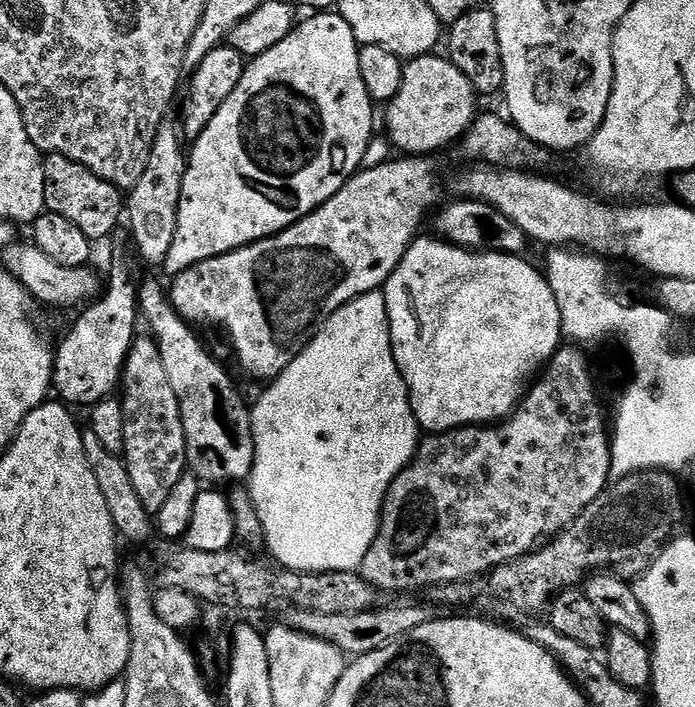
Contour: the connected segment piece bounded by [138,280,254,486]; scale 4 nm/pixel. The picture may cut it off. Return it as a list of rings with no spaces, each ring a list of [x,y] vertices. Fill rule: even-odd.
[[[148,280],[139,285],[139,311],[148,312],[148,324],[151,335],[161,350],[161,358],[171,389],[181,408],[182,427],[185,431],[185,458],[187,471],[194,473],[201,482],[208,486],[231,485],[233,482],[244,482],[252,475],[254,466],[254,430],[252,429],[252,414],[249,401],[240,397],[234,381],[228,377],[228,372],[204,349],[202,341],[196,337],[197,329],[183,320],[178,314],[169,289],[160,280]]]

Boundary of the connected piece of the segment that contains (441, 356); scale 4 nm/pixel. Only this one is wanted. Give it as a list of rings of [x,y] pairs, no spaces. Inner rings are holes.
[[[424,234],[413,240],[402,262],[394,270],[394,274],[390,274],[390,278],[384,283],[382,289],[390,322],[394,358],[408,387],[412,413],[416,415],[416,420],[425,433],[452,432],[456,428],[469,426],[490,426],[515,412],[516,405],[523,400],[524,393],[533,383],[534,377],[551,360],[557,348],[561,347],[562,333],[558,302],[554,298],[554,290],[550,290],[547,275],[541,269],[539,272],[534,265],[527,264],[523,255],[509,256],[506,252],[472,252],[469,248],[450,244],[443,238],[429,236]]]

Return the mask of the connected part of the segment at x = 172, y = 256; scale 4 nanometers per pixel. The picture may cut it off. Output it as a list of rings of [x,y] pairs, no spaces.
[[[321,11],[309,15],[309,20],[301,19],[291,34],[282,38],[274,50],[266,50],[266,54],[253,56],[247,61],[238,86],[234,86],[234,94],[222,102],[218,114],[210,118],[210,126],[194,141],[188,156],[188,169],[184,172],[182,182],[182,198],[178,202],[178,230],[174,230],[174,242],[170,245],[170,254],[166,254],[162,268],[174,277],[182,270],[194,266],[198,262],[206,262],[215,256],[233,252],[236,248],[245,248],[247,244],[255,244],[267,236],[276,236],[284,232],[292,224],[297,224],[303,216],[309,216],[315,208],[320,208],[351,176],[361,171],[365,163],[364,155],[368,152],[368,143],[372,140],[372,108],[374,101],[366,90],[366,82],[362,82],[362,70],[358,70],[358,54],[361,45],[354,38],[354,30],[345,22],[344,17],[335,11]]]

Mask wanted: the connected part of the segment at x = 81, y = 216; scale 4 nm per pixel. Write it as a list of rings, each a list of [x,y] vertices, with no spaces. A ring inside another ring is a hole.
[[[45,155],[44,173],[46,174],[44,206],[47,211],[62,214],[62,218],[70,218],[70,222],[74,222],[74,226],[78,226],[78,230],[82,230],[82,234],[86,234],[94,242],[100,242],[103,236],[105,238],[111,237],[113,232],[121,227],[122,217],[126,212],[126,200],[122,195],[121,189],[116,188],[110,182],[106,182],[86,166],[82,166],[65,156]]]

